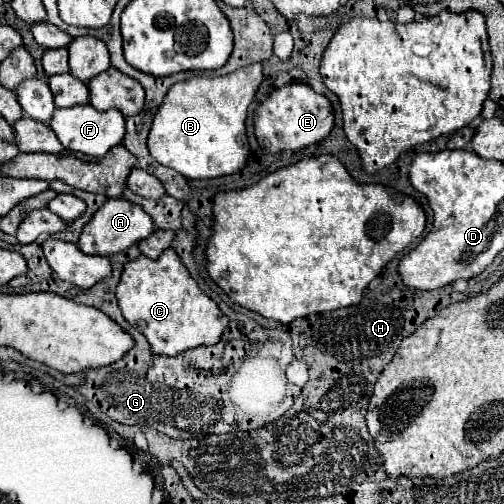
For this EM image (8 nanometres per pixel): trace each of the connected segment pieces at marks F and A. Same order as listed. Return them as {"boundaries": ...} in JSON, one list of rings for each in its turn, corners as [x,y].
{"boundaries":[[[[91,104],[87,106],[73,106],[73,108],[57,108],[51,124],[49,124],[59,142],[67,148],[67,150],[75,150],[87,156],[105,156],[115,144],[123,142],[125,136],[125,118],[121,116],[119,110],[97,110]]],[[[109,198],[91,218],[91,222],[87,224],[87,228],[83,228],[81,238],[79,238],[79,248],[85,254],[101,254],[101,256],[113,256],[115,252],[123,252],[135,244],[139,244],[139,240],[147,238],[151,232],[155,232],[153,220],[151,216],[147,216],[143,212],[143,208],[139,208],[139,204],[133,204],[125,198]]]]}

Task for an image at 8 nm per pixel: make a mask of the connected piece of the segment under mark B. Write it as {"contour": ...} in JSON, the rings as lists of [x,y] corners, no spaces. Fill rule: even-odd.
{"contour":[[[251,64],[247,68],[239,68],[227,76],[219,78],[205,78],[193,76],[185,82],[177,82],[167,92],[165,102],[159,106],[151,132],[149,132],[149,152],[151,156],[175,172],[183,174],[189,180],[209,180],[217,176],[235,174],[241,170],[249,160],[249,140],[247,140],[247,108],[255,98],[259,84],[263,82],[263,64]]]}

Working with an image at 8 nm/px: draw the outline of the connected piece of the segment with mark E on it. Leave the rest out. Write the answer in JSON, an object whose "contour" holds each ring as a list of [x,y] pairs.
{"contour":[[[291,82],[283,88],[277,88],[255,110],[255,136],[259,146],[269,154],[277,154],[283,150],[299,152],[305,150],[307,146],[319,144],[329,136],[333,124],[335,124],[335,116],[331,102],[303,82]]]}

